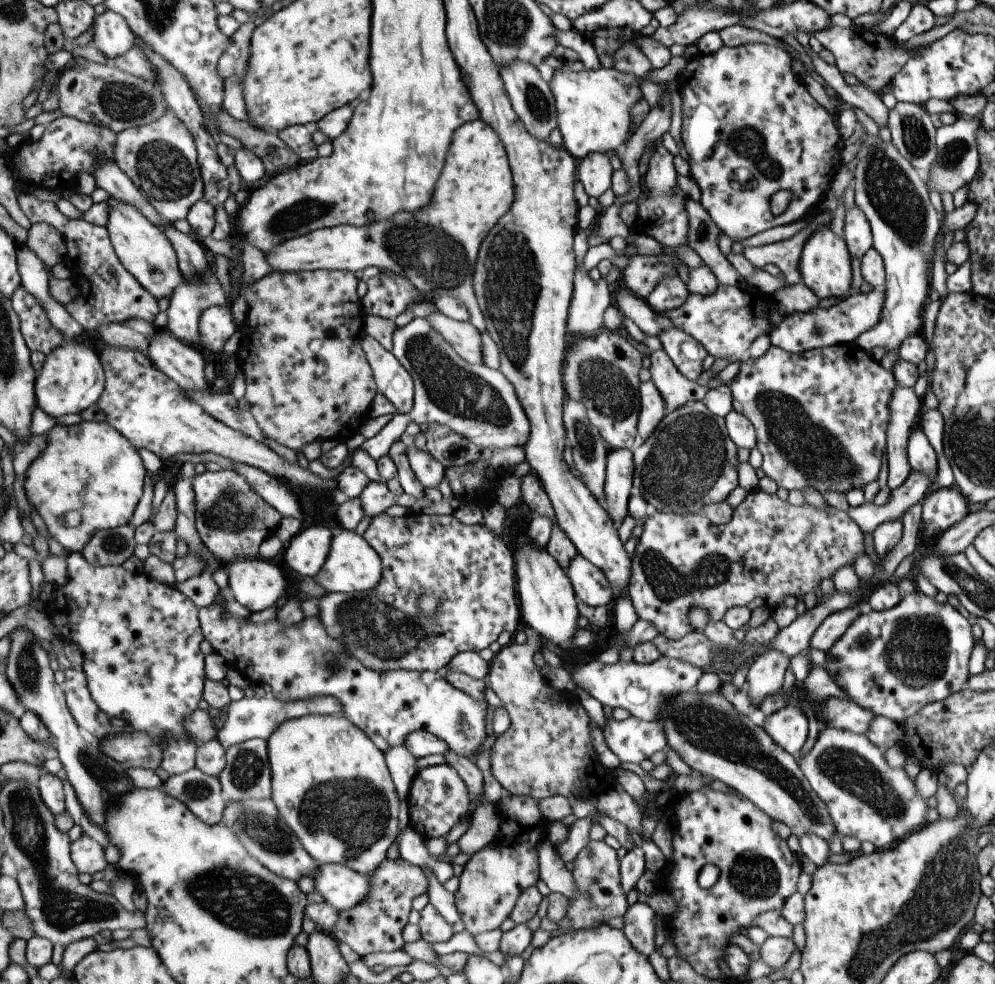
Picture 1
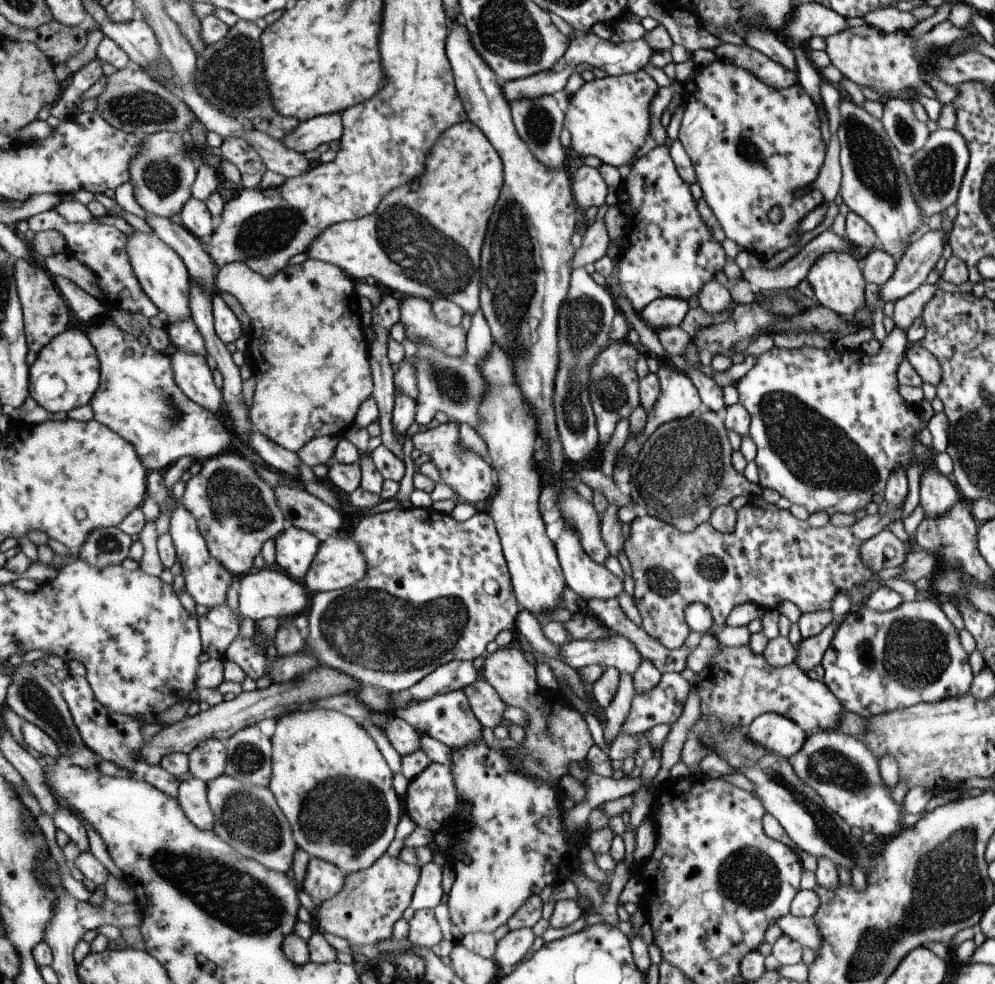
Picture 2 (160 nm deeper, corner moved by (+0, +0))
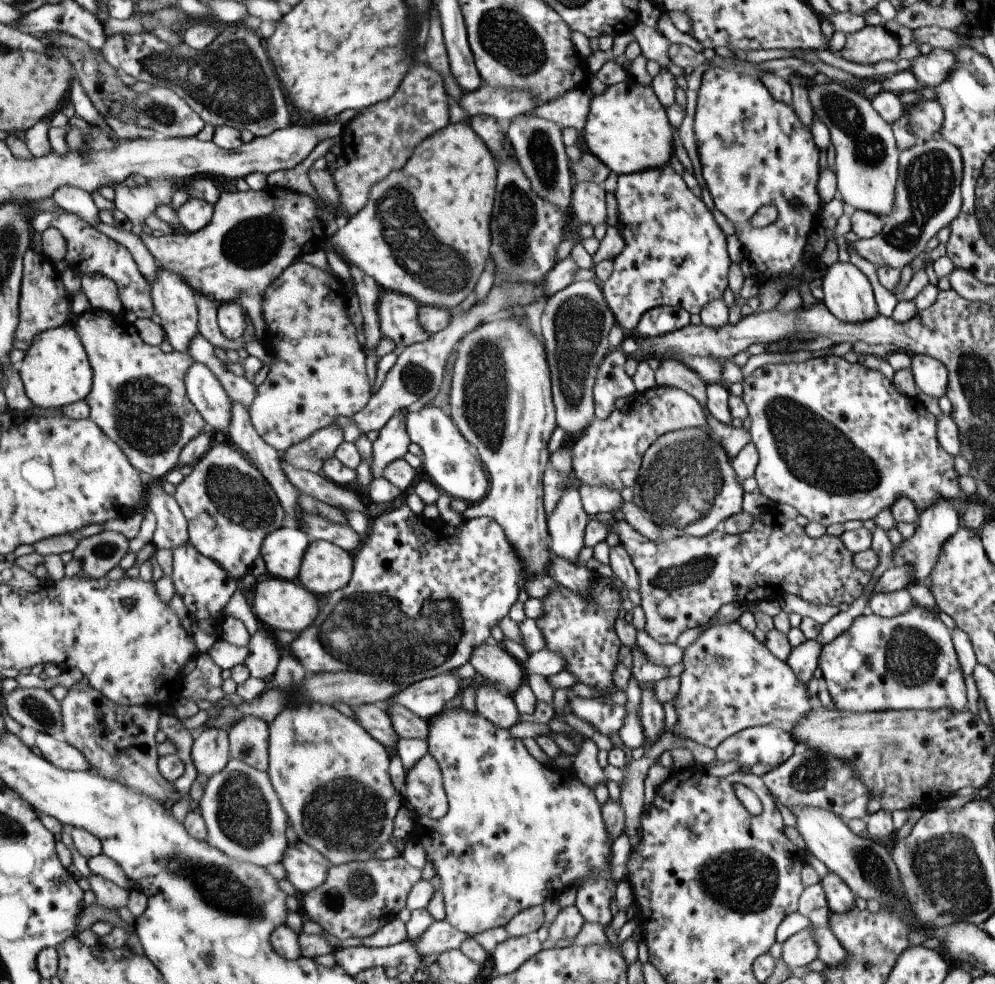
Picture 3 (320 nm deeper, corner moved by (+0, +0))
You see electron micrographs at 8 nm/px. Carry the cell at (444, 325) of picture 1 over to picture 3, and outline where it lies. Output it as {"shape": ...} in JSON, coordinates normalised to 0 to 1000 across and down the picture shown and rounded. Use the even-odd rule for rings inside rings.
{"shape":[[[386,296],[381,307],[383,333],[388,343],[397,346],[401,355],[411,354],[419,348],[429,348],[435,339],[429,337],[421,327],[423,310],[413,301],[395,296]]]}

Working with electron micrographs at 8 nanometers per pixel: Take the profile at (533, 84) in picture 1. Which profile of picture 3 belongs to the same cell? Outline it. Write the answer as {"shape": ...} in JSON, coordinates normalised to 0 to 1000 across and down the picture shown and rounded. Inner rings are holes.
{"shape":[[[535,115],[519,119],[510,126],[511,140],[520,154],[526,173],[534,181],[538,195],[560,211],[566,211],[566,215],[574,217],[578,180],[575,165],[568,154],[566,132],[562,126]]]}

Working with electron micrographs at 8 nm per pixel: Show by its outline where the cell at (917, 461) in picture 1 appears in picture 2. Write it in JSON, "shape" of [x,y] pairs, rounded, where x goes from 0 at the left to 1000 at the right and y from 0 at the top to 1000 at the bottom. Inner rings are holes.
{"shape":[[[935,472],[925,475],[924,482],[924,514],[928,517],[929,526],[944,526],[948,524],[962,508],[967,508],[967,505],[963,502],[963,498],[954,488],[945,482],[938,479],[935,476]]]}

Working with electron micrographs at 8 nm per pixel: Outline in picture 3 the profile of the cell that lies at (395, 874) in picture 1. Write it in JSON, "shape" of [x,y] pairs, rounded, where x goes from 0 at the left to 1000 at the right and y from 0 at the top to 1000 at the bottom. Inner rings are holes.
{"shape":[[[400,869],[392,874],[373,873],[335,879],[329,896],[323,902],[306,909],[304,923],[331,950],[341,955],[377,951],[408,923],[409,913],[425,888]]]}

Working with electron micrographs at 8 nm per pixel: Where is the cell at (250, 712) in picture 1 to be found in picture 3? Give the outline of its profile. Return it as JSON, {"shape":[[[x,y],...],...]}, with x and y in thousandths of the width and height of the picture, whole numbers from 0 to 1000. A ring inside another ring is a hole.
{"shape":[[[455,683],[444,684],[404,700],[385,715],[388,723],[397,715],[413,722],[426,732],[433,732],[447,721],[447,715],[458,709],[463,702],[463,689]]]}

